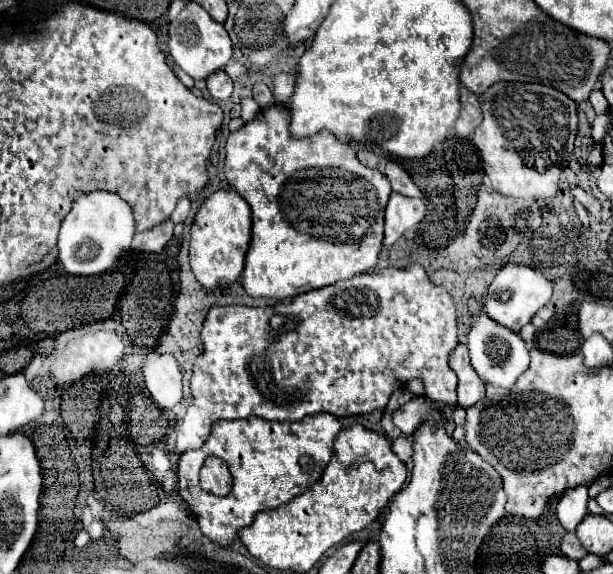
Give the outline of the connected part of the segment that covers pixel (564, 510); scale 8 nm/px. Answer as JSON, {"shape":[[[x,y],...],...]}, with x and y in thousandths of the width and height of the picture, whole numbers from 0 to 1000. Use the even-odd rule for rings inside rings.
{"shape":[[[971,836],[958,840],[946,847],[946,850],[936,850],[936,854],[927,854],[914,878],[910,878],[910,906],[917,909],[920,920],[930,920],[936,923],[949,906],[953,899],[959,895],[959,850]]]}

